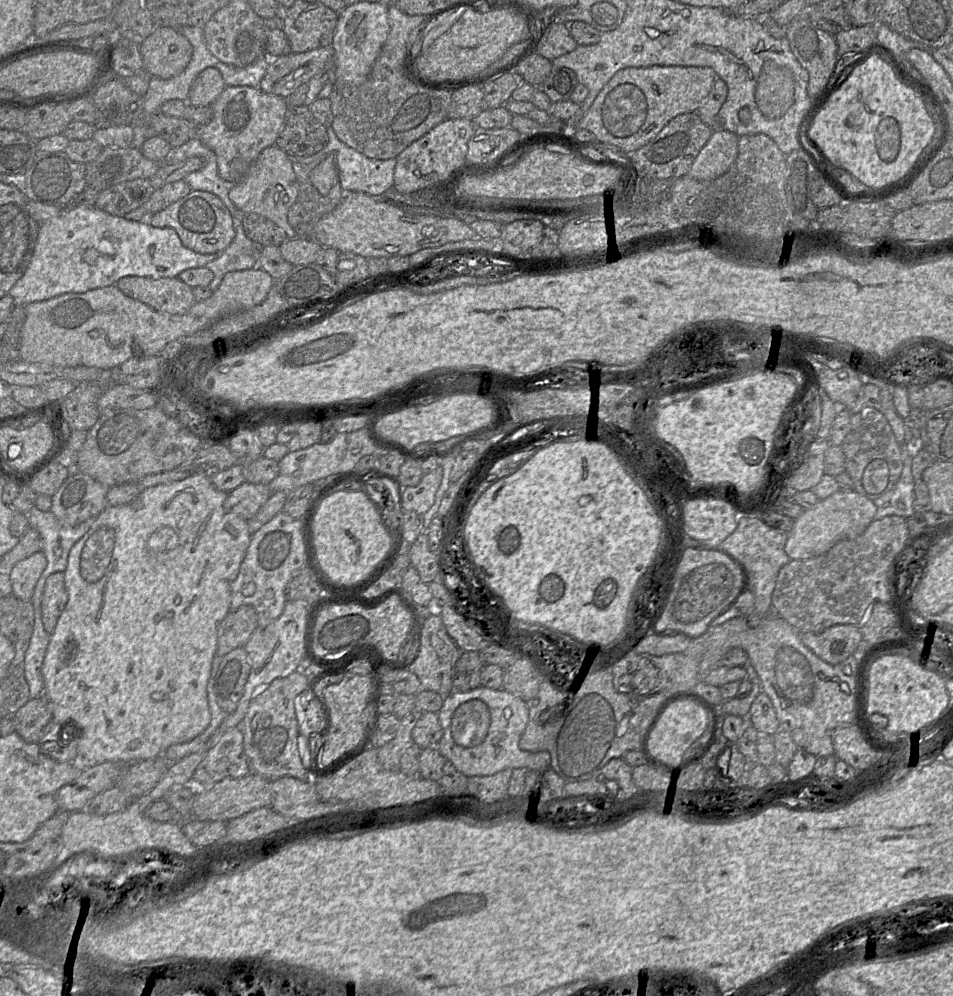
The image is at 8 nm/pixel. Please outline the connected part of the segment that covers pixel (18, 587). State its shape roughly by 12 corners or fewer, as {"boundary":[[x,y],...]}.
{"boundary":[[42,551],[17,562],[12,595],[31,601],[46,566]]}

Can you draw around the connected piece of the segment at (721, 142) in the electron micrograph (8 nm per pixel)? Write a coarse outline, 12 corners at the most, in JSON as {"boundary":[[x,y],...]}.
{"boundary":[[713,129],[687,175],[711,181],[737,158],[739,136]]}

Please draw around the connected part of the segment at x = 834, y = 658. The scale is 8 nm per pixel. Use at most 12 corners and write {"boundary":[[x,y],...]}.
{"boundary":[[860,626],[800,634],[816,656],[838,664],[863,640]]}

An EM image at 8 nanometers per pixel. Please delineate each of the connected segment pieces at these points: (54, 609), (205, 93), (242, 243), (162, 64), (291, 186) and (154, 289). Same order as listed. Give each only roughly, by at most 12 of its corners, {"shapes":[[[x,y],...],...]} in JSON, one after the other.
{"shapes":[[[64,573],[46,579],[41,600],[47,633],[54,631],[67,601]],[[217,69],[193,81],[188,104],[210,106],[226,87]],[[242,223],[232,243],[205,268],[214,291],[228,272],[259,266],[260,246]],[[156,26],[139,45],[150,77],[170,79],[193,48],[176,29]],[[265,148],[229,192],[242,213],[280,228],[299,184],[289,156]],[[125,276],[115,285],[125,295],[170,315],[196,302],[178,277]]]}

